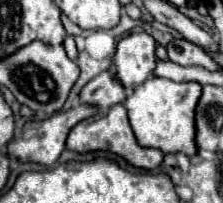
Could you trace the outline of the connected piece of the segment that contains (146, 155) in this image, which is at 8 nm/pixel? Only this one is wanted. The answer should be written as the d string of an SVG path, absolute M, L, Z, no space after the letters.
M117 103L113 105L105 115L92 116L85 121L79 121L69 137L67 137L67 149L71 151L77 151L77 153L85 153L85 151L111 151L111 153L117 153L121 155L123 159L127 159L131 165L135 167L141 167L141 169L155 169L161 165L163 161L163 153L159 149L151 149L151 147L141 147L131 131L131 125L129 125L129 119L127 119L127 109Z

